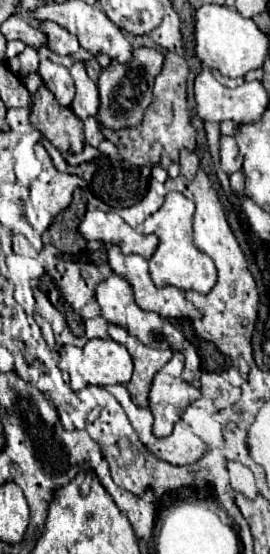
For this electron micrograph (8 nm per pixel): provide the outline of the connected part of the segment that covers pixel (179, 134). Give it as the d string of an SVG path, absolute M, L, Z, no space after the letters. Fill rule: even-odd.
M166 52L164 68L154 82L152 104L146 108L144 120L138 127L128 127L124 130L102 128L104 138L116 144L124 163L135 166L162 164L164 168L168 168L172 162L178 160L178 152L182 148L195 149L196 130L190 122L188 104L186 104L186 78L188 78L188 64L186 64L184 56Z

